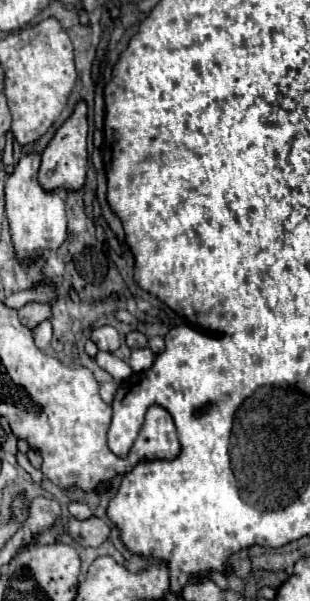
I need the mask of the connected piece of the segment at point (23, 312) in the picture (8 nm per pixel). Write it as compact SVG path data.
M26 303L22 309L18 309L18 317L22 325L34 329L38 323L50 317L50 303Z

